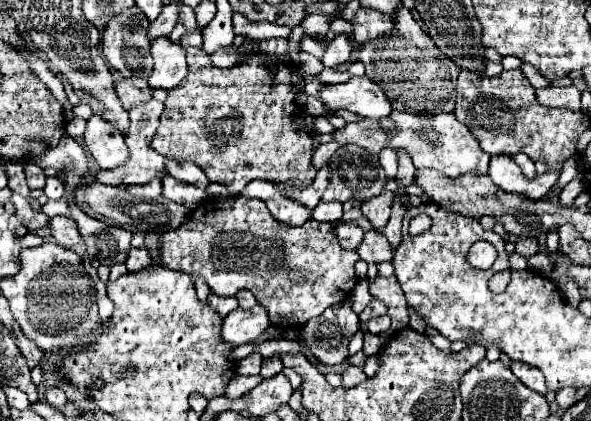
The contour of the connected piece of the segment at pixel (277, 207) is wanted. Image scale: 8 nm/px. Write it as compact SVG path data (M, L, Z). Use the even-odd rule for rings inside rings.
M251 181L241 195L245 197L259 197L267 203L269 211L273 213L273 217L277 217L277 221L285 223L285 225L303 225L307 219L311 219L311 213L307 207L303 207L297 201L287 199L283 193L279 193L271 183L267 181Z

